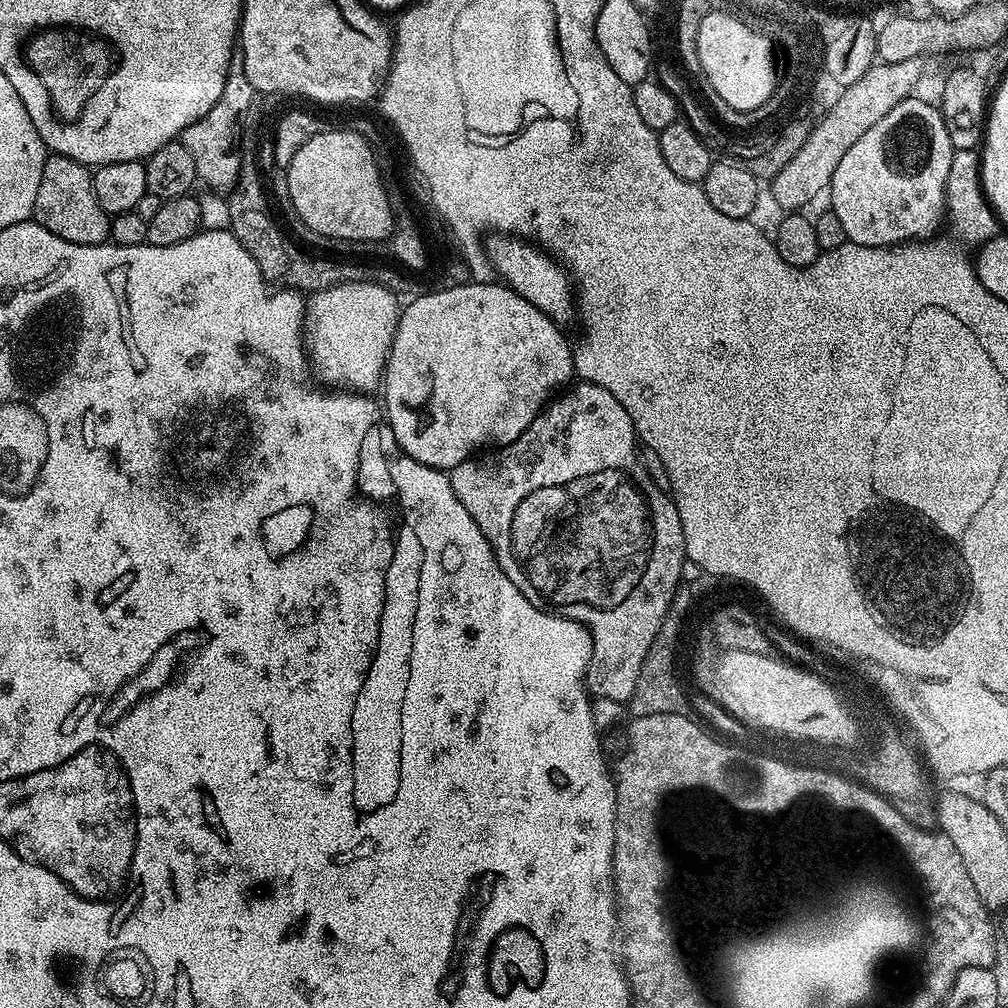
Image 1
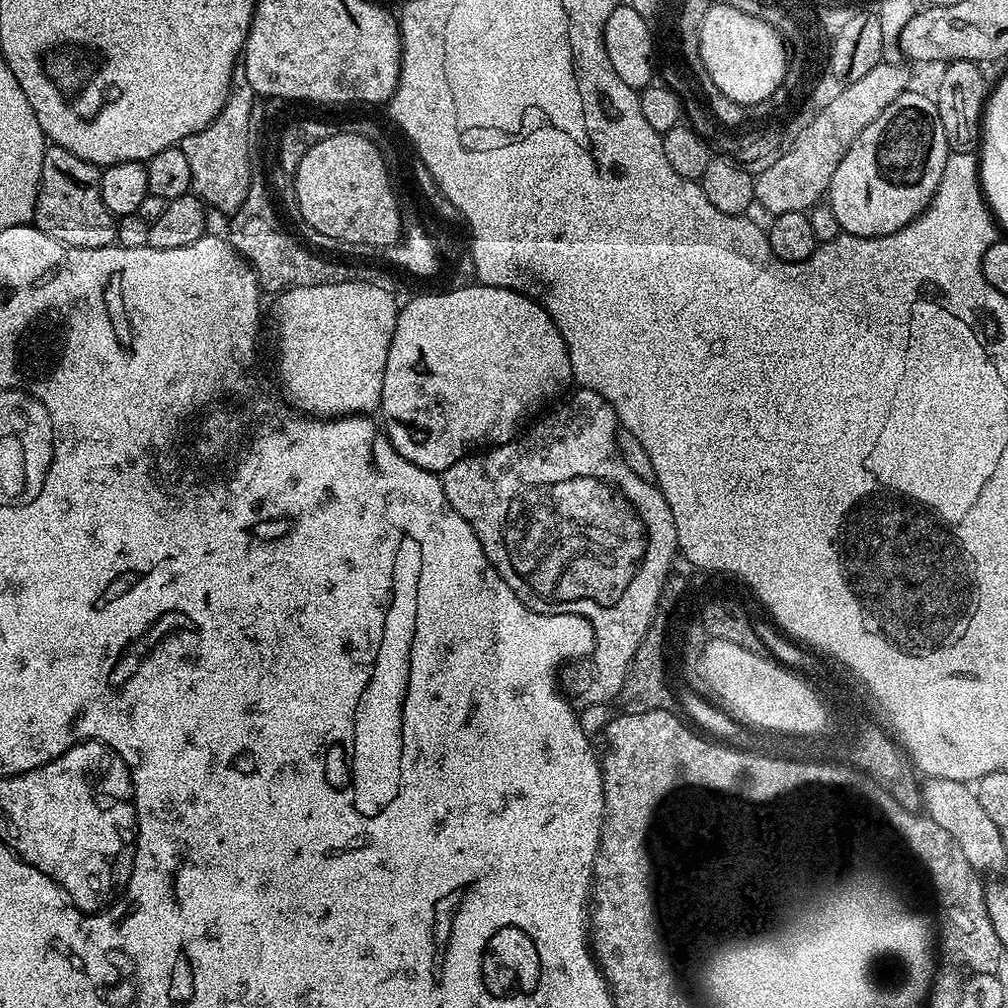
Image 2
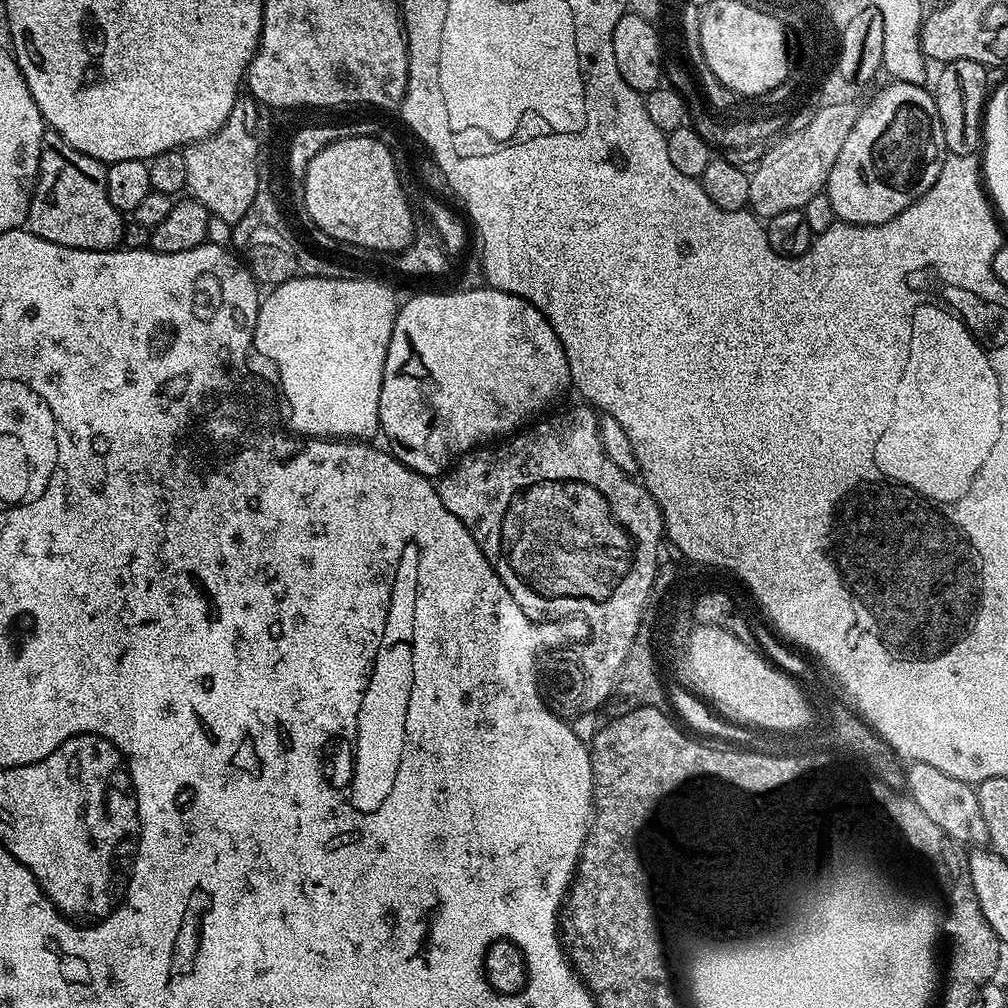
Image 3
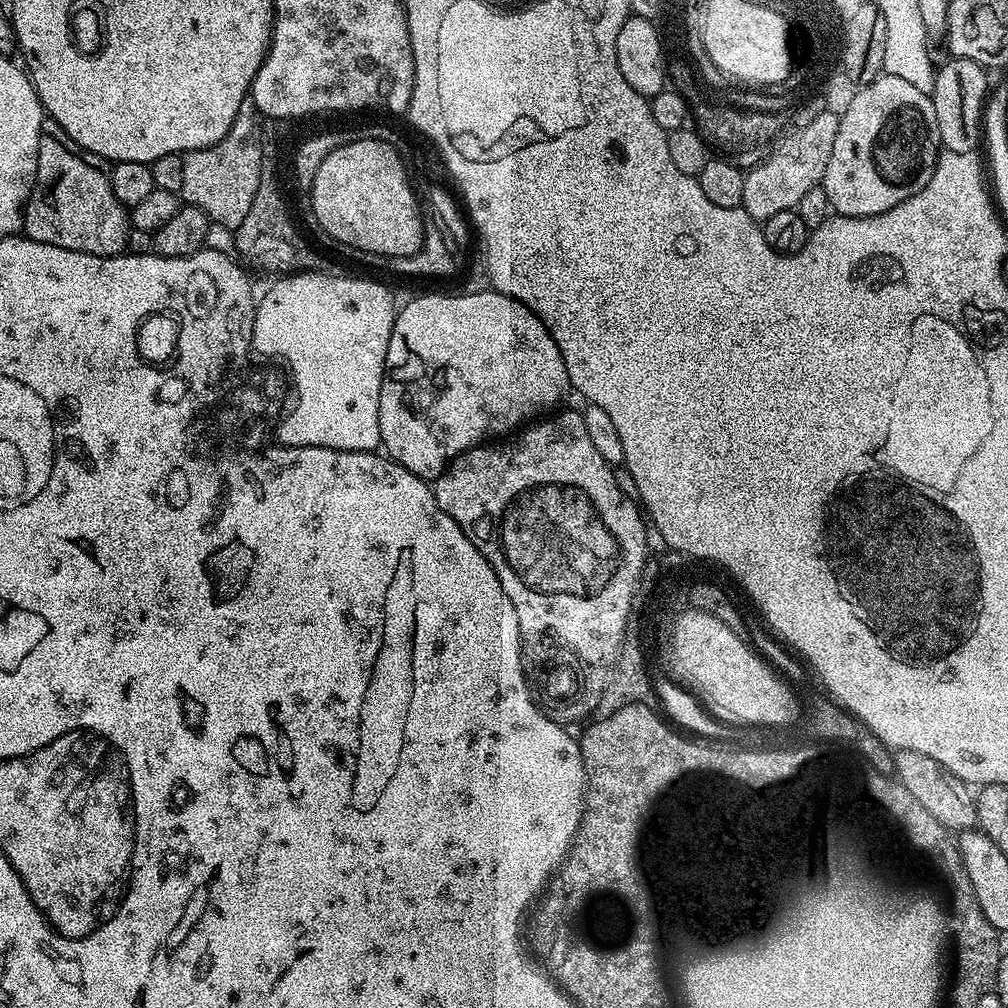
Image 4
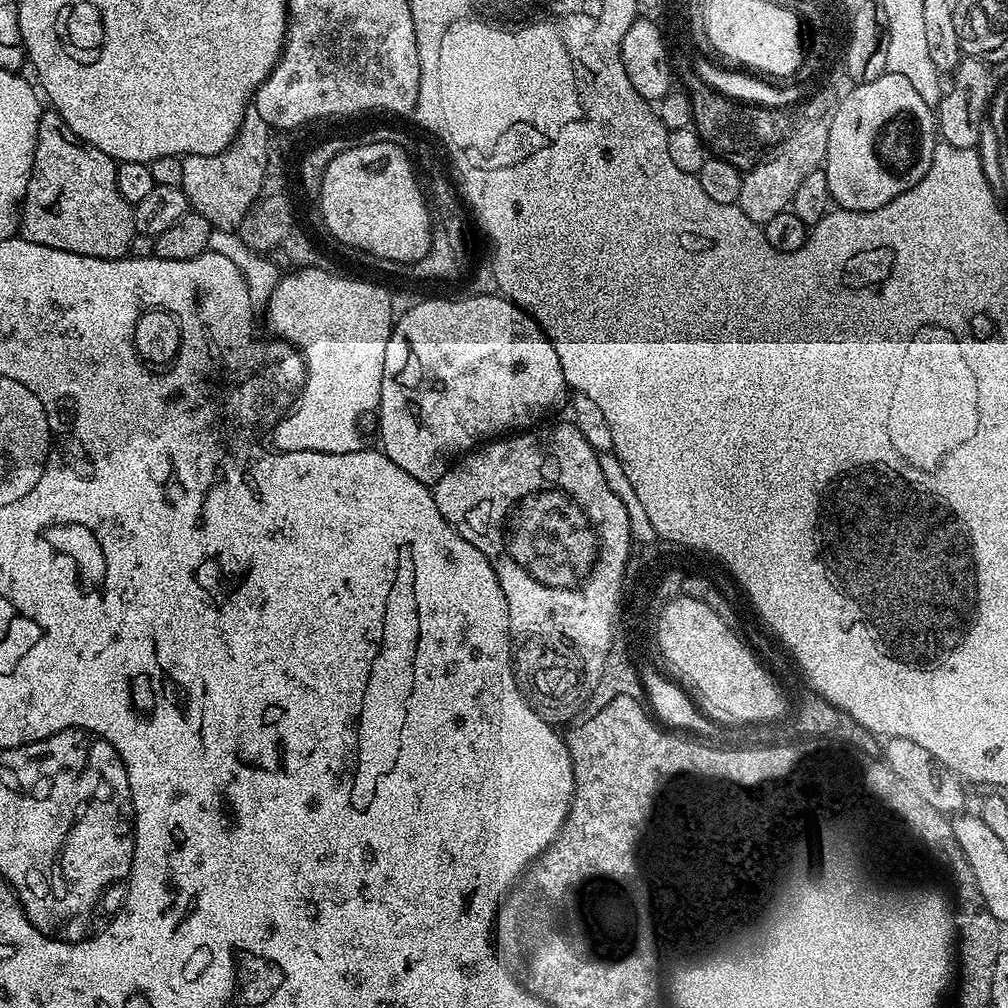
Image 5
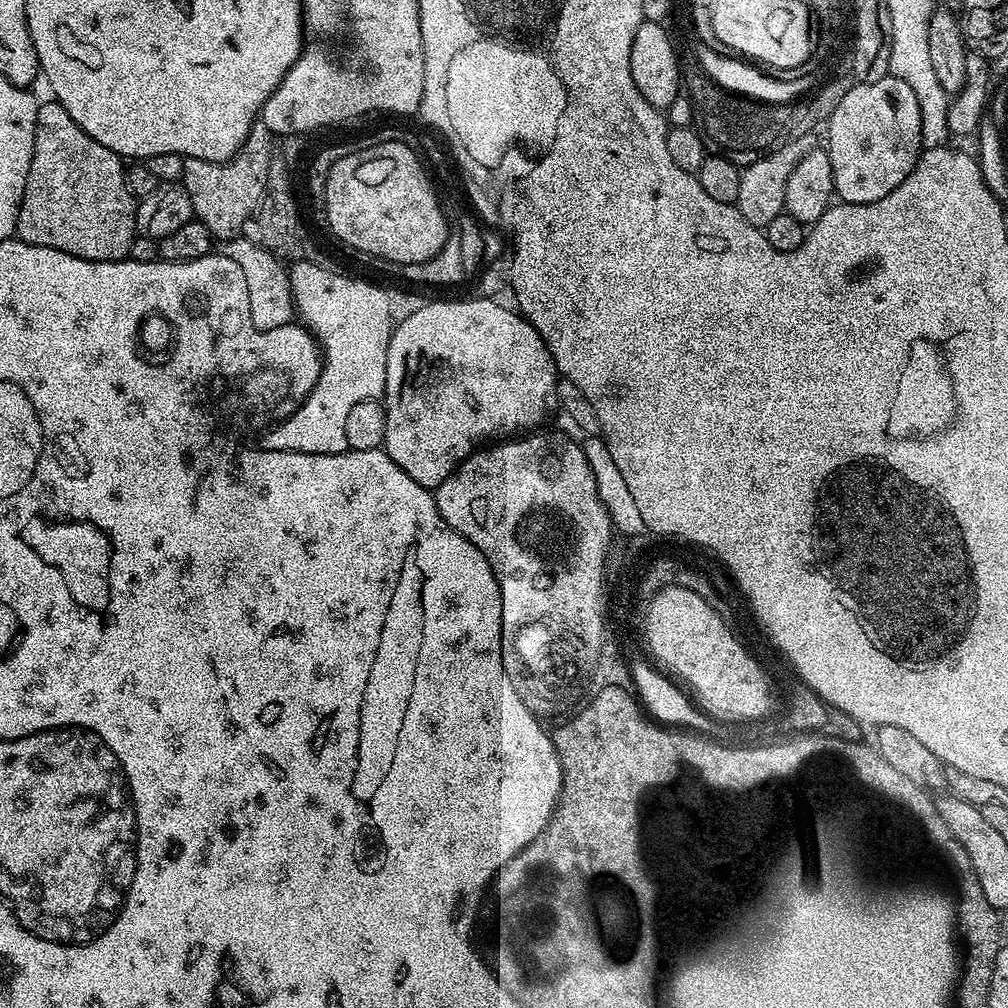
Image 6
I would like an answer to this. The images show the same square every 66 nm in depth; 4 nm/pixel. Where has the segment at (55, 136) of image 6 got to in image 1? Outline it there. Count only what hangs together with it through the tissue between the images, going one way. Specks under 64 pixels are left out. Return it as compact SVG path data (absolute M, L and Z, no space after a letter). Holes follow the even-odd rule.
M52 154L44 161L34 220L50 230L50 234L58 234L58 238L66 242L102 244L109 239L110 217L102 210L102 206L98 206L98 198L94 198L92 172L85 165L65 156Z

